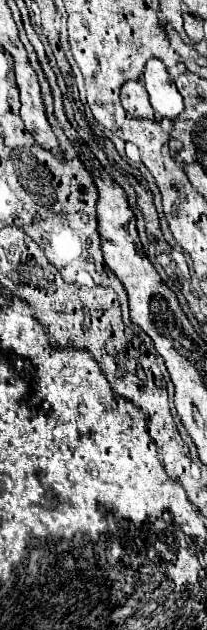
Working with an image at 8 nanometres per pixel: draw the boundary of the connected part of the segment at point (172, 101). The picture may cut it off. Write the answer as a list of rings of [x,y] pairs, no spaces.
[[[159,59],[147,61],[143,83],[149,93],[151,105],[155,109],[155,117],[175,121],[177,115],[183,111],[183,97]]]

